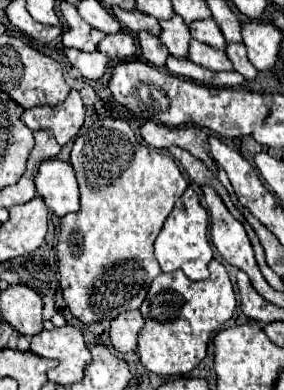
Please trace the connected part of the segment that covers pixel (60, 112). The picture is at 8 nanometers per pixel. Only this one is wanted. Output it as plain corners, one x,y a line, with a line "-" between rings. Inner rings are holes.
71,90
57,106
37,106
21,114
21,122
25,122
31,130
51,130
61,146
77,136
83,126
83,118
85,108
77,90

